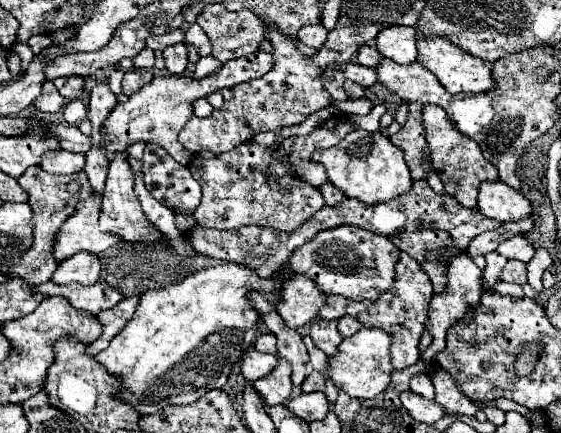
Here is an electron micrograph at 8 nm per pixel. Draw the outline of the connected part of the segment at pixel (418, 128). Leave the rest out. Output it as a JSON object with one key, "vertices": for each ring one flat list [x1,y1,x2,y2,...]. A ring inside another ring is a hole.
{"vertices":[[408,103,408,121,404,127,390,137,390,141,404,151,406,165,410,167,412,179,428,179,428,169,424,165,424,159,430,159,430,149,424,139,424,127,422,127,422,105,420,103],[410,125,410,127,406,127]]}

